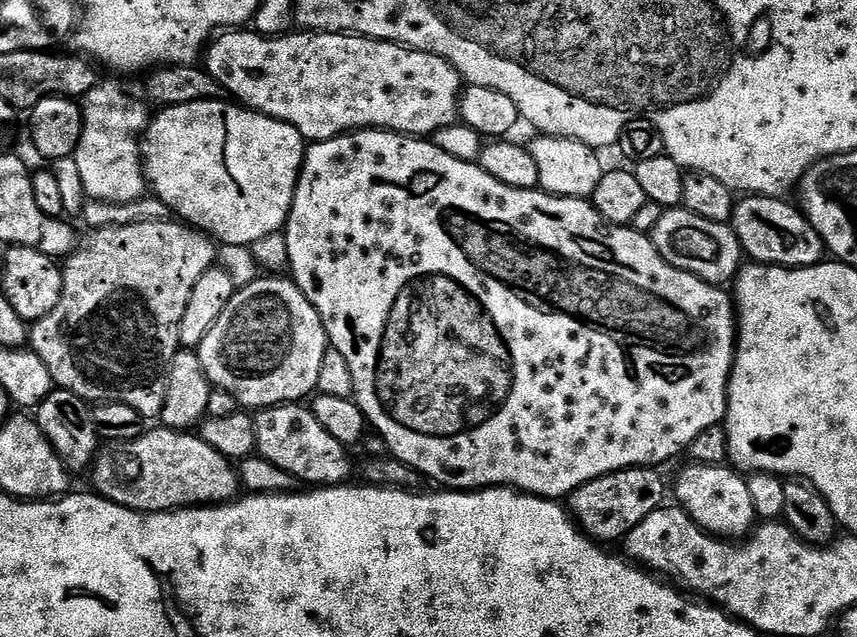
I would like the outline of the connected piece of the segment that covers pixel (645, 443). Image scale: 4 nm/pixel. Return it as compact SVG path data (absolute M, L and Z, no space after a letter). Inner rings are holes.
M357 130L357 131L355 131L355 132L350 132L350 133L347 133L347 134L345 134L345 135L343 135L343 136L336 136L336 137L334 137L334 139L333 139L333 140L318 140L318 141L315 141L315 142L312 142L312 143L309 143L309 144L308 144L308 145L307 145L307 148L306 148L306 151L305 151L305 153L304 153L304 164L303 164L303 166L302 166L302 167L300 167L300 177L299 177L299 178L298 178L298 182L297 182L297 183L296 183L296 189L295 189L295 190L294 190L294 198L293 198L293 199L292 199L292 209L291 209L291 210L290 210L290 214L289 214L289 215L288 215L288 222L287 222L287 224L285 224L285 225L284 225L284 227L283 227L283 229L282 229L282 231L283 231L283 233L284 233L284 237L285 237L285 238L286 238L286 246L287 246L287 247L288 247L288 268L289 268L289 269L290 269L290 276L291 276L291 279L293 279L293 280L295 280L295 281L296 281L296 285L297 285L297 286L299 286L299 287L300 287L300 289L301 289L301 290L302 290L302 294L306 294L306 298L310 298L310 306L314 306L314 310L318 310L318 318L322 318L322 326L323 326L323 327L324 327L324 329L325 329L325 330L326 330L326 334L327 334L327 335L328 335L328 343L329 343L329 345L331 345L331 347L332 347L332 348L333 348L333 349L334 349L334 350L335 350L335 351L336 351L336 352L337 352L337 353L338 353L338 354L342 354L342 358L346 358L346 366L350 366L350 378L354 378L354 390L353 390L353 391L352 391L352 396L353 396L353 397L354 397L354 399L355 399L355 402L356 402L356 404L357 404L357 406L358 406L358 407L359 407L359 408L361 408L361 410L362 410L362 411L363 411L363 412L364 412L364 419L365 419L365 421L367 421L367 423L368 423L368 424L369 424L369 425L371 425L371 427L372 427L372 428L373 428L373 429L374 429L374 430L375 430L375 432L377 432L377 434L379 434L379 435L380 435L380 436L381 436L381 437L382 437L382 438L383 438L383 439L384 439L384 440L385 440L385 442L386 442L386 443L387 443L387 444L388 444L388 451L389 451L389 453L391 453L391 455L392 455L392 456L393 456L393 457L395 457L395 459L398 459L398 460L401 460L401 461L402 461L402 462L406 462L406 466L410 466L410 467L411 467L411 468L413 468L413 469L414 469L414 470L418 470L418 471L419 471L419 472L420 472L420 474L421 474L421 477L424 477L424 478L427 478L427 479L428 479L428 476L429 476L429 478L430 478L430 479L432 479L432 480L437 480L437 482L438 482L438 483L440 483L440 484L437 484L437 485L440 485L440 486L443 486L443 487L444 487L444 488L445 488L445 489L448 489L448 490L479 490L479 489L481 489L481 488L515 488L515 489L516 489L516 491L517 491L517 492L527 492L527 493L528 493L528 495L529 495L529 496L543 496L543 497L544 497L544 499L545 499L545 500L554 500L554 501L559 501L559 500L560 500L560 499L561 499L561 498L567 498L567 497L569 497L569 496L571 496L571 494L572 494L572 492L573 492L573 491L574 491L574 490L578 490L578 489L579 489L579 488L580 488L580 487L582 487L582 485L583 485L583 484L585 484L585 483L586 483L586 482L590 482L590 481L591 481L591 480L597 480L597 479L598 479L598 478L602 478L602 477L603 477L603 476L605 476L605 475L606 475L606 474L610 474L610 473L611 473L611 472L617 472L617 471L618 471L618 470L622 470L622 469L623 469L623 468L656 468L656 467L657 467L657 466L661 466L661 465L660 465L660 464L664 464L664 463L666 463L666 462L667 462L667 460L672 460L672 459L674 459L674 458L675 458L675 456L676 456L676 455L678 455L678 454L679 454L679 452L684 452L684 453L687 453L687 452L688 452L688 451L689 451L689 449L691 449L691 446L692 446L692 444L693 444L693 443L694 443L694 442L695 442L695 441L696 441L696 439L697 439L697 438L698 438L698 434L702 434L702 430L710 430L710 426L714 426L714 425L715 425L715 424L718 424L718 423L721 423L721 421L723 421L723 418L724 418L724 415L726 415L726 413L727 413L727 412L728 412L728 379L729 379L729 378L730 378L730 374L731 374L731 373L732 373L732 363L733 363L733 362L734 362L734 358L735 358L735 357L736 357L736 334L737 334L737 331L738 331L738 317L737 317L737 315L736 315L736 306L735 306L735 303L734 303L734 300L733 300L733 297L732 297L732 296L731 296L731 295L729 295L729 293L728 293L728 296L727 296L727 294L726 294L726 293L724 293L724 291L725 291L725 289L724 289L724 288L723 288L723 287L720 287L720 286L717 286L717 285L714 285L714 284L707 284L707 282L706 282L706 281L704 281L704 280L703 280L703 279L702 279L702 278L698 278L698 277L697 277L697 276L695 276L695 275L694 275L694 274L690 274L690 273L689 273L689 272L687 272L687 271L686 271L686 270L678 270L678 269L677 269L677 268L675 268L675 267L674 267L674 266L670 266L670 262L666 262L666 258L662 258L662 254L658 254L658 250L657 250L657 249L656 249L656 247L655 247L655 246L654 246L654 242L653 242L653 241L652 241L652 238L651 238L651 235L648 235L648 234L645 234L645 233L642 233L642 232L638 232L638 231L636 231L636 229L635 229L635 228L633 228L633 227L631 227L631 226L625 226L625 225L623 225L623 224L612 224L612 223L611 223L611 222L610 222L610 221L609 221L609 220L607 220L607 219L606 219L606 218L602 218L602 214L598 214L598 210L597 210L597 209L596 209L596 207L594 207L594 206L593 206L593 204L592 204L592 201L591 201L591 199L580 199L580 198L578 198L578 197L564 197L564 196L553 196L553 195L552 195L552 194L550 194L550 193L548 193L548 192L545 192L545 191L543 191L543 190L522 190L522 189L521 189L521 188L511 188L511 187L510 187L510 186L506 186L506 185L505 185L505 184L503 184L503 183L502 183L502 182L498 182L498 178L490 178L490 174L486 174L486 170L482 170L482 169L481 169L481 168L480 168L480 165L479 165L479 163L475 163L475 164L471 164L471 163L470 163L470 162L462 162L462 161L461 161L461 160L459 160L459 159L458 159L458 158L450 158L450 154L446 154L446 153L445 153L445 152L443 152L443 151L442 151L442 150L438 150L438 146L437 146L437 145L436 145L436 144L434 144L434 143L432 143L432 141L431 141L431 139L428 139L428 138L417 138L417 137L414 137L414 136L403 136L403 135L402 135L402 134L401 134L401 132L390 132L390 131L387 131L387 130Z

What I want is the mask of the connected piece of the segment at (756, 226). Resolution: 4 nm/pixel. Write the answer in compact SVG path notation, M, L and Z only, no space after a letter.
M745 195L737 199L736 209L732 212L730 227L736 233L743 255L758 264L779 264L786 268L809 268L825 259L824 239L814 230L807 216L795 203L787 204L787 199L779 196Z

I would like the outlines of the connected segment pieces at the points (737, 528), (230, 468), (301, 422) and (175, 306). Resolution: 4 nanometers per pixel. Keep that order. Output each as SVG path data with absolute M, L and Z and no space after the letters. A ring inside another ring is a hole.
M692 462L689 465L676 476L675 503L686 508L694 522L698 522L698 526L702 526L702 530L710 536L718 536L729 542L747 537L758 520L747 479L735 468L723 464Z
M156 426L133 440L108 442L96 453L90 469L90 477L96 483L95 491L115 504L133 508L139 512L175 512L178 508L194 508L226 504L237 499L241 491L233 461L226 459L214 446L191 431L176 432L172 428Z
M303 403L279 404L273 408L262 408L255 413L256 452L266 462L274 462L286 470L286 474L294 474L308 486L344 486L354 476L354 464L348 457L349 449L326 434L326 430L314 418L311 407Z
M167 219L112 224L90 233L88 241L83 241L63 261L64 285L58 306L30 328L30 347L46 362L46 370L50 370L57 389L78 394L78 398L93 405L130 406L148 422L159 417L166 402L168 367L174 354L181 351L180 327L186 302L190 302L198 278L217 263L217 245L212 237L205 236L199 228Z

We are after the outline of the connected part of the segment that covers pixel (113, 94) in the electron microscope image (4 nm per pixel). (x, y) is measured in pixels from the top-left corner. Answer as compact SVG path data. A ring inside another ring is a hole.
M101 82L97 88L90 90L82 98L84 129L76 147L75 157L78 170L82 174L84 195L89 201L101 200L104 204L132 204L143 194L144 188L146 192L142 137L144 129L150 123L150 111L148 112L150 108L143 99L125 92L116 84Z

